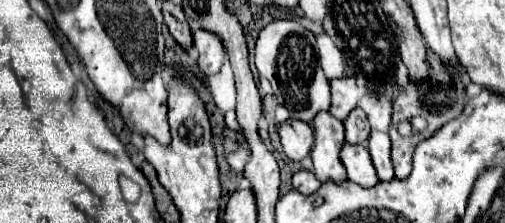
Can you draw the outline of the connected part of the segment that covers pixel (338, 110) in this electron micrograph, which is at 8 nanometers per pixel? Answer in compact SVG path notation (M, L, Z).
M340 76L330 80L330 92L332 92L330 114L338 120L344 120L348 112L356 106L358 98L366 94L366 88L360 88L354 76Z

